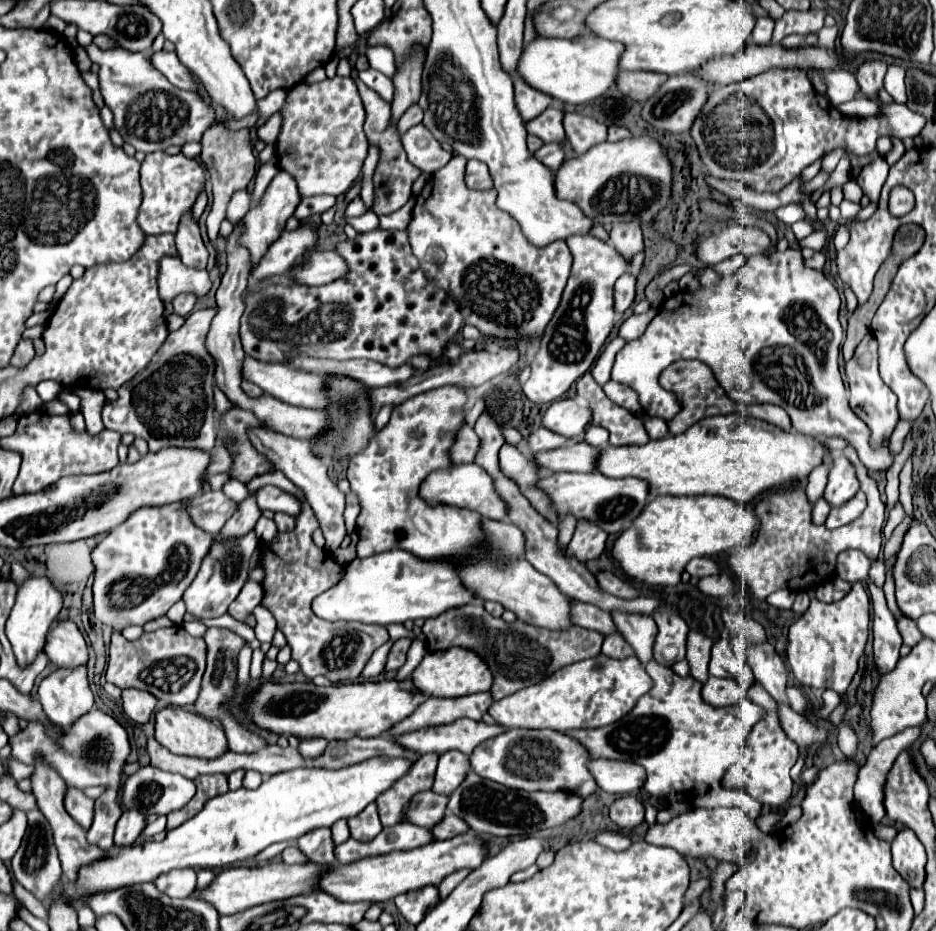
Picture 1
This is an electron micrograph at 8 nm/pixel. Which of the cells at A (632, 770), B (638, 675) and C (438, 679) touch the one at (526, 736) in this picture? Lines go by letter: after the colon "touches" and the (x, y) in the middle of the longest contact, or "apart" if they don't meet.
A: touches (590, 774)
B: touches (537, 728)
C: apart

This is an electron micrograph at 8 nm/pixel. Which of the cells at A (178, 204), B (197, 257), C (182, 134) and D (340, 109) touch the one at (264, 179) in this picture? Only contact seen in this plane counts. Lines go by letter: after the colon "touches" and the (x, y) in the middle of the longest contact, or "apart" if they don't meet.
A: apart
B: apart
C: apart
D: touches (277, 163)

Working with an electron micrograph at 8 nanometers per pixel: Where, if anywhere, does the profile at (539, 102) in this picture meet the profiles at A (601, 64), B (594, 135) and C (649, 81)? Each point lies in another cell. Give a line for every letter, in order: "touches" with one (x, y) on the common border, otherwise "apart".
A: touches (533, 88)
B: apart
C: apart

